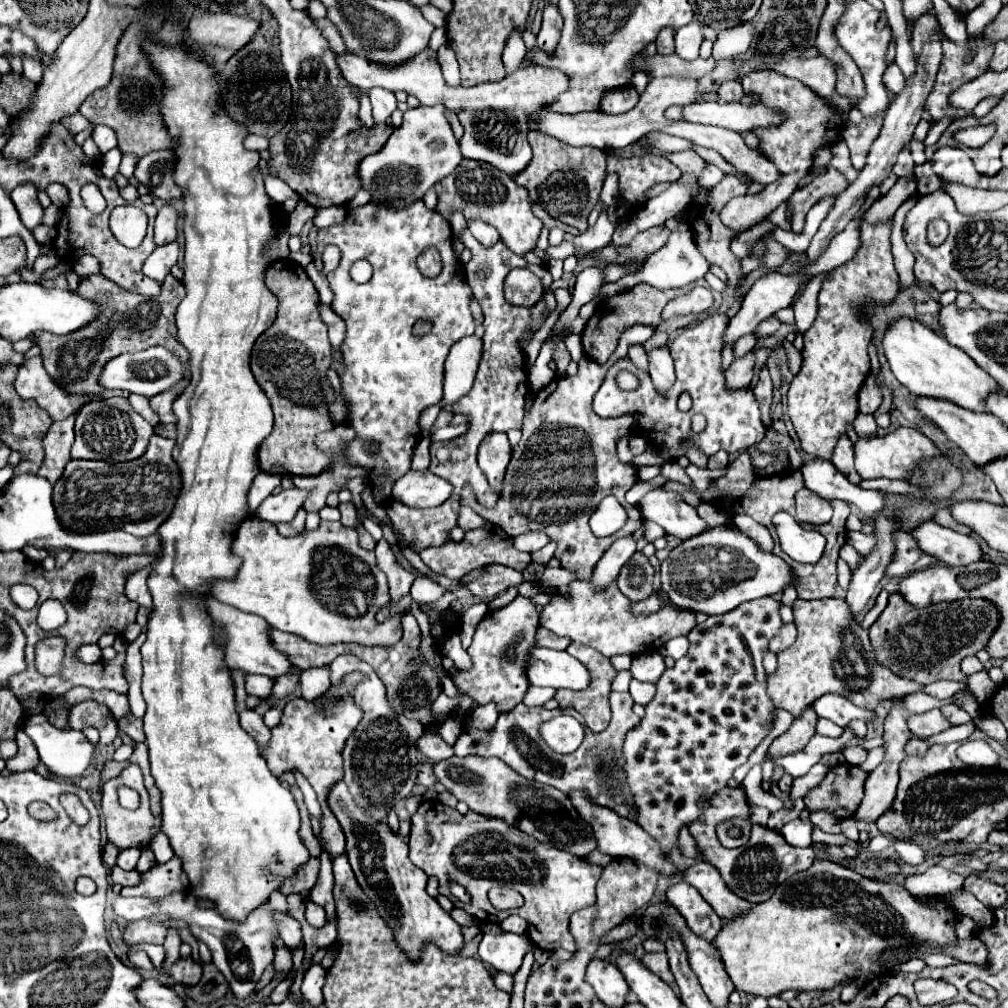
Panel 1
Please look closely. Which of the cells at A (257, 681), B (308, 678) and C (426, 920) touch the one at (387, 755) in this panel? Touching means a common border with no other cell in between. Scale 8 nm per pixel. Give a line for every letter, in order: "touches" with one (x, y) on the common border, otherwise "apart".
A: apart
B: touches (329, 676)
C: touches (359, 806)

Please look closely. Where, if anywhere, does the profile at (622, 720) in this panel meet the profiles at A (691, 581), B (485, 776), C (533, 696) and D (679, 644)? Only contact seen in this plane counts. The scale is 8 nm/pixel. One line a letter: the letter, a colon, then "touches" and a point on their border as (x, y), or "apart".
A: apart
B: touches (514, 770)
C: touches (531, 705)
D: apart

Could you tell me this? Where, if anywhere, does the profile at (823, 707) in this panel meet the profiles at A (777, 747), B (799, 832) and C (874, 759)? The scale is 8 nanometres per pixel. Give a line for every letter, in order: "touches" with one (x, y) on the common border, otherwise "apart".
A: touches (815, 712)
B: apart
C: apart

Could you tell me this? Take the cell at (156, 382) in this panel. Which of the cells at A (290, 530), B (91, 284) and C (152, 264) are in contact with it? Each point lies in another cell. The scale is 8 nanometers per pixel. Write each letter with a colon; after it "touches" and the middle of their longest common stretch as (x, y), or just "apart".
A: apart
B: touches (133, 352)
C: apart

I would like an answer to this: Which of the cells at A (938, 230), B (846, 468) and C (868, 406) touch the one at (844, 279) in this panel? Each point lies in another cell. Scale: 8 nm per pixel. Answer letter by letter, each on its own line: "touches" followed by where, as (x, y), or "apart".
A: apart
B: touches (836, 444)
C: touches (858, 393)

